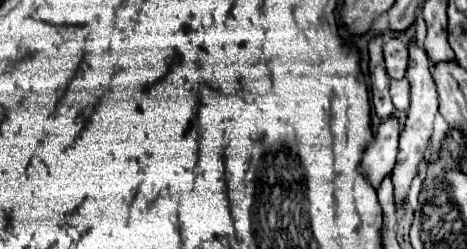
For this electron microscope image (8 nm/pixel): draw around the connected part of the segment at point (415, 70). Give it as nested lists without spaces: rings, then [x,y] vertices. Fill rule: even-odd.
[[[416,39],[410,41],[408,45],[410,49],[410,61],[408,61],[408,71],[406,77],[410,81],[410,109],[408,109],[408,119],[406,125],[400,133],[400,143],[398,143],[398,159],[396,159],[396,167],[392,171],[392,183],[396,189],[396,205],[402,203],[402,199],[406,197],[410,183],[418,171],[418,165],[424,163],[426,151],[430,147],[430,135],[432,135],[432,123],[434,123],[434,115],[438,113],[438,95],[436,95],[436,85],[434,79],[430,75],[430,59],[428,55],[424,55],[424,47],[420,47],[416,43]]]

